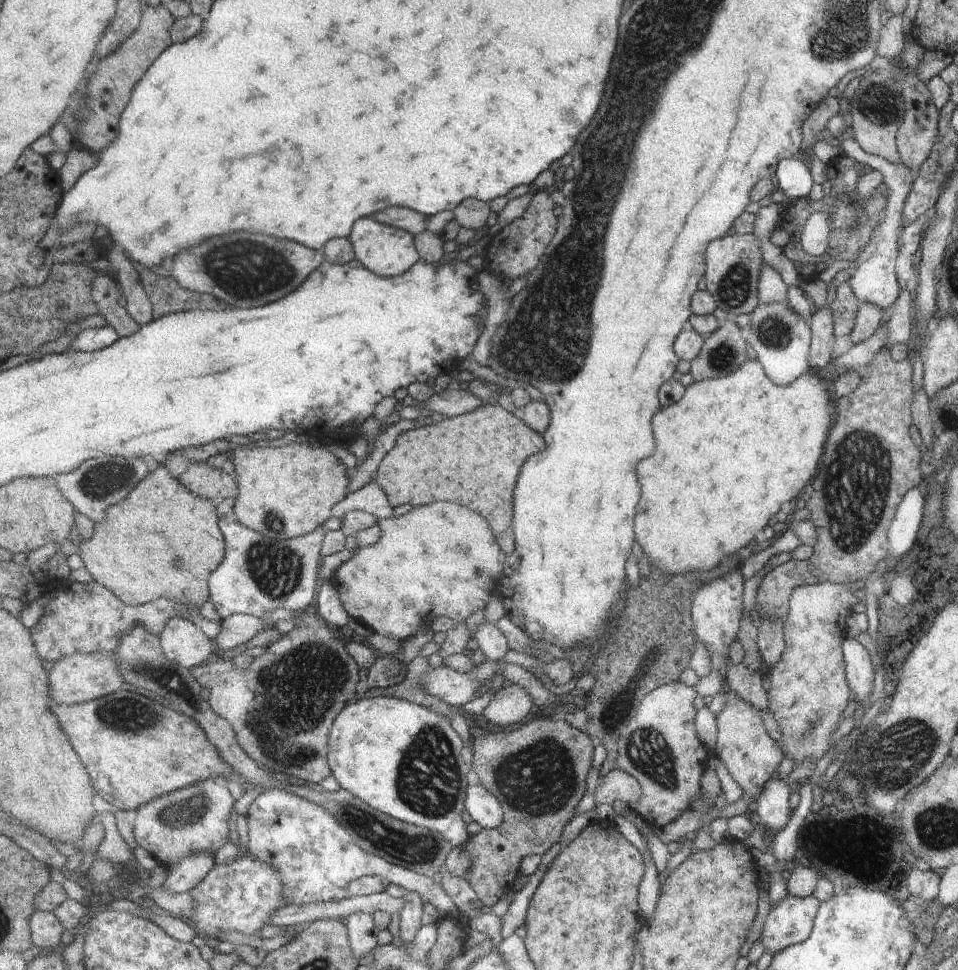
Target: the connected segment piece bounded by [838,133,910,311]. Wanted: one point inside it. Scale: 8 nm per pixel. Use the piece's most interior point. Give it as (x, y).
(873, 281)

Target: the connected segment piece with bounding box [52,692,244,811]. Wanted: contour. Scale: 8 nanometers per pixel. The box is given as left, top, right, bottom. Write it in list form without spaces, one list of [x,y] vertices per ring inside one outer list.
[[[116,692],[105,696],[105,698],[101,698],[101,700],[94,700],[83,704],[52,704],[52,710],[53,714],[59,718],[59,722],[61,722],[61,728],[67,732],[67,736],[69,736],[73,748],[76,749],[77,754],[81,756],[83,764],[85,764],[88,769],[88,772],[92,777],[93,786],[96,788],[96,794],[106,802],[123,811],[136,811],[138,808],[141,808],[141,806],[149,804],[151,800],[155,800],[155,798],[161,798],[161,796],[165,796],[165,794],[177,792],[177,790],[181,790],[181,788],[193,786],[193,784],[199,784],[199,782],[205,782],[205,780],[221,780],[225,782],[229,779],[231,781],[239,781],[239,784],[244,783],[244,781],[240,780],[239,772],[235,772],[235,770],[227,764],[227,760],[221,756],[221,752],[219,752],[218,748],[215,748],[215,746],[211,744],[207,732],[201,728],[201,724],[199,724],[197,720],[193,720],[173,707],[163,706],[163,704],[159,704],[159,702],[151,700],[151,698],[145,697],[137,692]]]

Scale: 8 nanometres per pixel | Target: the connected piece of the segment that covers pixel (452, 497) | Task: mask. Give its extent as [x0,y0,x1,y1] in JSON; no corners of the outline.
[376,403,547,555]

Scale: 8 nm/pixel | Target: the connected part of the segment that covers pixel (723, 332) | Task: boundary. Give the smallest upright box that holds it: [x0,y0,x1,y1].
[691,320,747,382]

